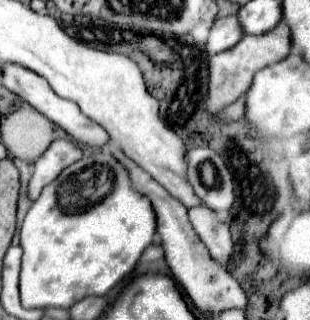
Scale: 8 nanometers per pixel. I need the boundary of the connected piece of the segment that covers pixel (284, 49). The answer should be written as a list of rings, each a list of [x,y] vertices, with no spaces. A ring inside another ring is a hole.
[[[284,20],[272,28],[266,34],[258,34],[258,36],[244,36],[234,48],[224,50],[220,54],[210,56],[210,90],[208,90],[208,112],[220,112],[222,108],[226,108],[228,104],[236,102],[242,94],[248,92],[254,74],[260,68],[266,68],[268,64],[280,62],[282,58],[286,58],[290,54],[290,46],[292,46],[292,38],[290,38],[290,28],[284,24]]]

